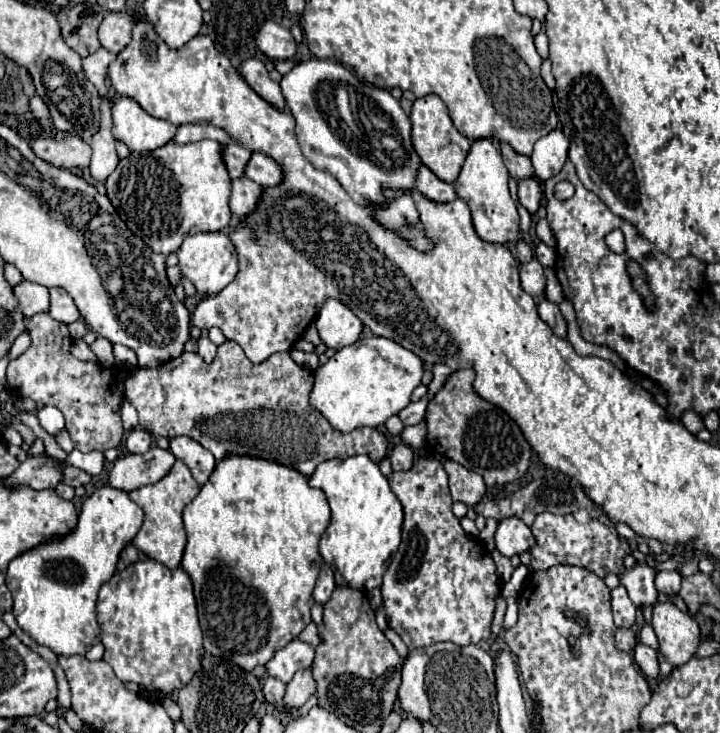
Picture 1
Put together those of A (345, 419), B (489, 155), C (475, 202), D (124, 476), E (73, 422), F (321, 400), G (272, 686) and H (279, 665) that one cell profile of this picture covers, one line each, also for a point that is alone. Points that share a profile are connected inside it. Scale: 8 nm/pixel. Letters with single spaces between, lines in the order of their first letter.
A F
B C
D
E
G
H

